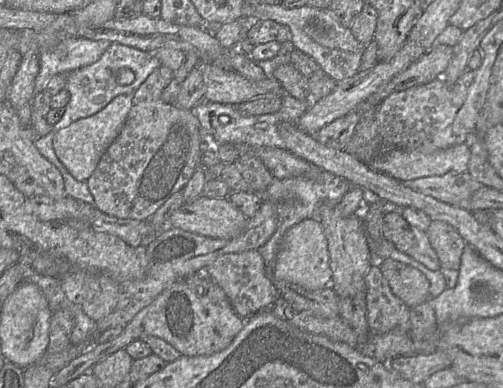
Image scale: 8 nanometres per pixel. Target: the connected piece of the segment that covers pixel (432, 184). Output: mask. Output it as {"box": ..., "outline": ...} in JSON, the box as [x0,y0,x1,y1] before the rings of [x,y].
{"box":[402,171,483,206],"outline":[[[468,171],[420,177],[403,181],[402,184],[453,206],[459,206],[483,186]]]}

